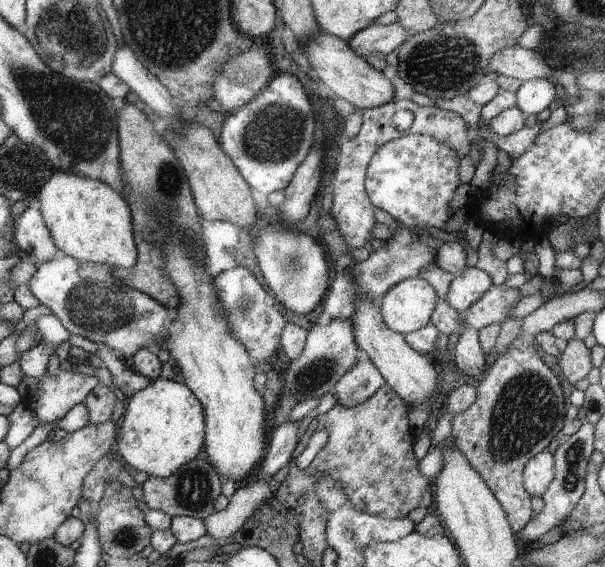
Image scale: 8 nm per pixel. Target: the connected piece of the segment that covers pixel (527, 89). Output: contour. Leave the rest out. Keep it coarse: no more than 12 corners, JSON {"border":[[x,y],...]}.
{"border":[[549,80],[523,82],[515,92],[523,114],[537,116],[555,96]]}

